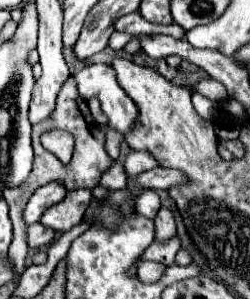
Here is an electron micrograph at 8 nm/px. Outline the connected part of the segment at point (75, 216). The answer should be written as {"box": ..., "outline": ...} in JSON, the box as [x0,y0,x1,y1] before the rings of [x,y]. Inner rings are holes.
{"box":[41,189,91,233],"outline":[[[75,189],[75,191],[67,191],[67,195],[63,197],[63,201],[51,205],[43,215],[41,215],[41,223],[65,233],[71,227],[79,225],[85,209],[91,203],[91,191],[89,189]]]}

